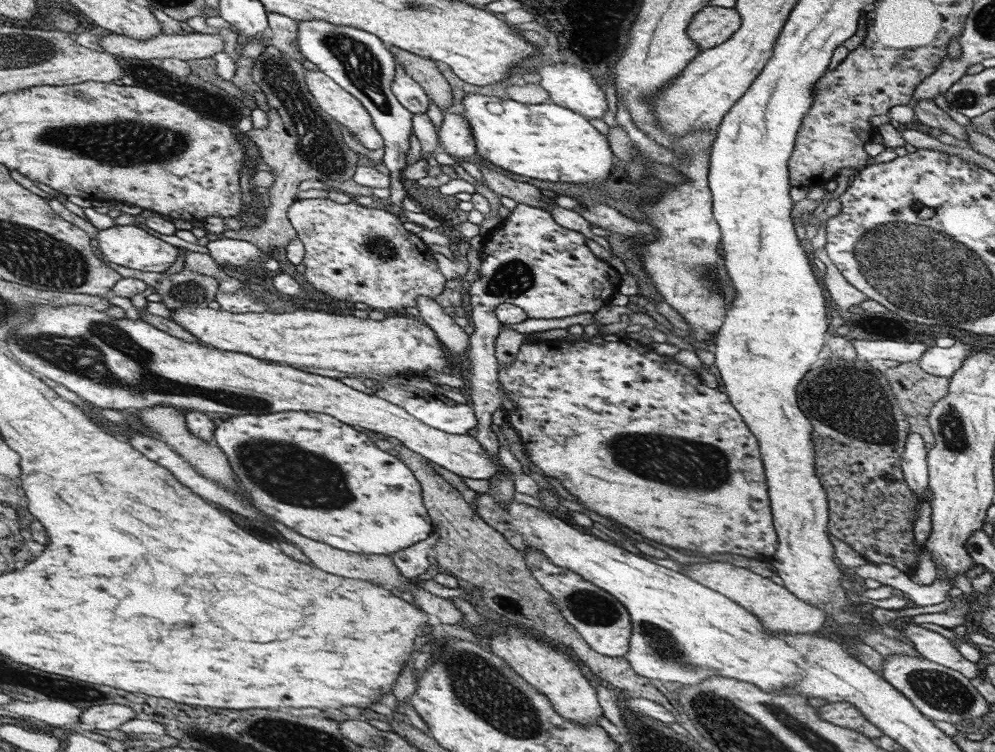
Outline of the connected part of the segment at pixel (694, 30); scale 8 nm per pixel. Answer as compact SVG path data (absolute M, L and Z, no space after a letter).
M706 6L694 15L686 34L702 50L727 42L740 29L740 13L733 8Z

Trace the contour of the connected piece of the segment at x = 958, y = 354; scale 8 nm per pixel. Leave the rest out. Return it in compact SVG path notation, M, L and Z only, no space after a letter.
M958 341L948 348L936 345L929 347L916 363L927 373L950 378L962 366L963 360L971 355L973 348L975 348L974 345L962 341Z

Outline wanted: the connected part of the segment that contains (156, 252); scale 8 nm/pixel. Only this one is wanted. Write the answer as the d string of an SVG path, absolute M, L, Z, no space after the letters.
M106 225L99 228L97 243L97 249L110 264L116 263L134 270L164 273L178 258L176 246L156 238L136 225Z

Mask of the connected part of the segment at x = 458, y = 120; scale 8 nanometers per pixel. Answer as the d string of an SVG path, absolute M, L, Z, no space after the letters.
M443 113L440 131L440 152L466 159L477 152L477 140L469 120L462 114Z

